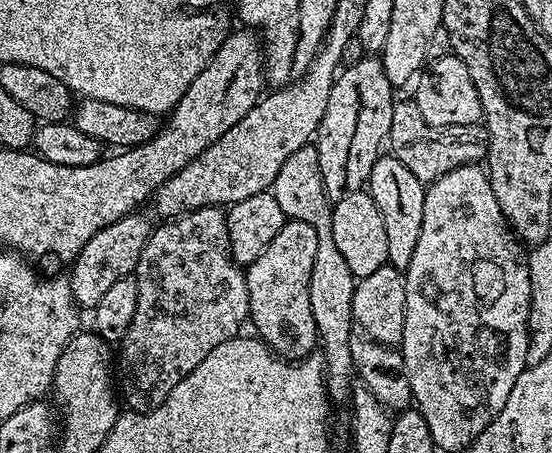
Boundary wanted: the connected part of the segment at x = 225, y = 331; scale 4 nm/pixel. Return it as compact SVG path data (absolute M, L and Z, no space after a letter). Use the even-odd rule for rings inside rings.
M209 205L203 209L197 209L191 213L184 213L181 217L176 217L162 223L162 226L155 228L149 238L146 239L146 246L143 247L142 254L139 257L136 276L138 278L138 298L136 299L136 315L132 315L132 327L128 327L128 331L121 339L120 348L122 348L122 358L120 356L116 361L116 369L120 374L120 385L126 388L126 401L124 397L124 405L127 410L135 413L150 413L156 407L160 407L160 403L164 403L168 399L168 395L172 391L172 387L176 387L176 383L180 383L180 379L184 379L194 370L199 363L206 358L208 351L212 351L216 347L220 347L220 343L224 343L228 339L239 336L243 332L242 324L247 324L250 315L250 304L248 303L248 283L246 282L246 274L239 266L234 263L234 256L230 253L230 240L228 239L228 223L226 222L225 212L221 208Z

